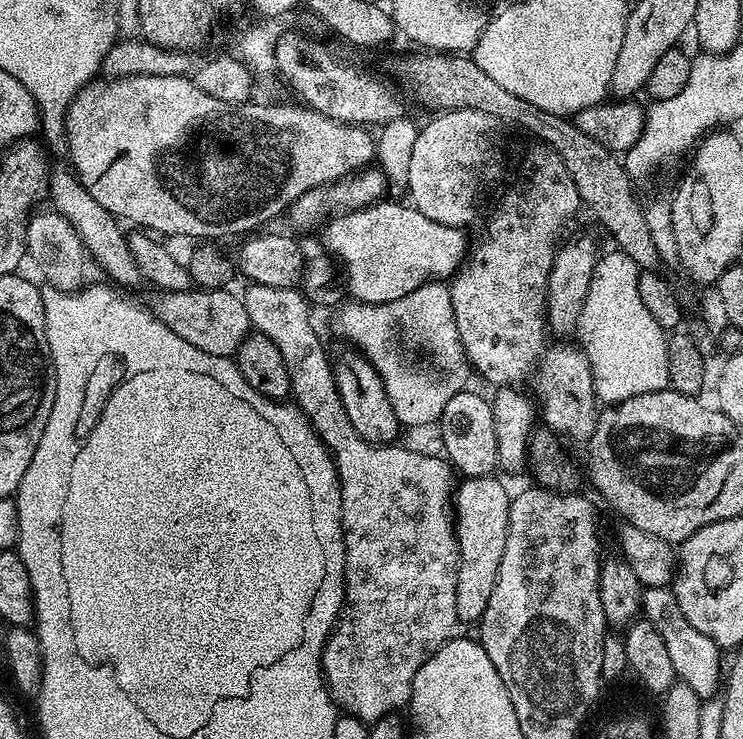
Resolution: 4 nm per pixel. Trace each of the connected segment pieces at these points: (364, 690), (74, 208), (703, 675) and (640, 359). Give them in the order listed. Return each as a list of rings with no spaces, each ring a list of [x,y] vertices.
[[[249,283],[248,289],[242,292],[246,314],[250,314],[250,322],[257,333],[269,336],[278,346],[282,354],[282,362],[286,362],[286,374],[290,374],[292,387],[291,399],[296,407],[304,412],[305,418],[312,423],[313,430],[320,436],[320,441],[328,447],[332,461],[336,463],[336,473],[340,479],[340,493],[342,494],[342,530],[344,531],[344,607],[340,609],[340,618],[336,626],[324,643],[324,652],[320,656],[320,667],[324,673],[324,682],[328,685],[332,702],[341,713],[357,716],[365,722],[375,722],[384,716],[399,713],[400,707],[407,705],[412,699],[412,683],[414,674],[422,670],[422,666],[441,648],[447,640],[453,639],[455,628],[458,628],[456,618],[456,587],[458,586],[458,566],[460,565],[460,551],[456,541],[456,522],[454,519],[454,469],[443,455],[423,456],[412,448],[400,448],[396,444],[371,444],[356,433],[354,426],[350,426],[348,416],[344,413],[340,391],[336,385],[336,375],[332,373],[333,361],[328,360],[324,353],[324,344],[312,325],[312,316],[308,313],[309,301],[303,291],[296,288],[283,288],[282,286],[262,286]]]
[[[53,171],[48,178],[46,196],[49,201],[52,199],[51,207],[54,211],[62,218],[66,218],[66,222],[70,222],[70,226],[74,226],[78,238],[82,238],[86,250],[96,261],[97,269],[103,275],[105,272],[109,276],[105,277],[113,285],[128,289],[136,288],[139,284],[142,284],[138,262],[134,262],[134,254],[128,245],[125,229],[119,228],[121,225],[118,223],[117,217],[110,215],[105,208],[98,206],[98,202],[94,202],[94,198],[90,198],[88,191],[84,189],[71,171]]]
[[[671,587],[644,588],[642,616],[656,627],[658,634],[662,634],[662,642],[666,642],[666,650],[670,654],[670,663],[674,665],[677,681],[690,686],[690,690],[694,690],[694,694],[701,698],[715,697],[722,688],[722,649],[710,638],[706,638],[702,630],[694,630],[694,626],[686,622],[686,614],[682,614]]]
[[[619,250],[611,251],[605,256],[603,253],[596,261],[596,269],[590,278],[590,294],[586,294],[586,306],[582,306],[574,333],[592,367],[596,399],[604,406],[669,387],[668,336],[665,329],[654,322],[646,306],[642,306],[642,294],[638,294],[642,270],[634,258]]]

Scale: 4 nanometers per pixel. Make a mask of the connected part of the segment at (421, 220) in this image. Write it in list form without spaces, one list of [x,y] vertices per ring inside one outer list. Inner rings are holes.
[[[385,198],[368,208],[333,215],[323,225],[323,247],[338,261],[346,281],[347,295],[353,301],[361,304],[385,304],[406,298],[406,294],[418,290],[423,284],[447,281],[456,275],[461,264],[467,260],[470,239],[468,240],[469,233],[465,229],[442,226],[442,222],[434,222],[418,209],[404,204],[395,204],[391,198]]]

